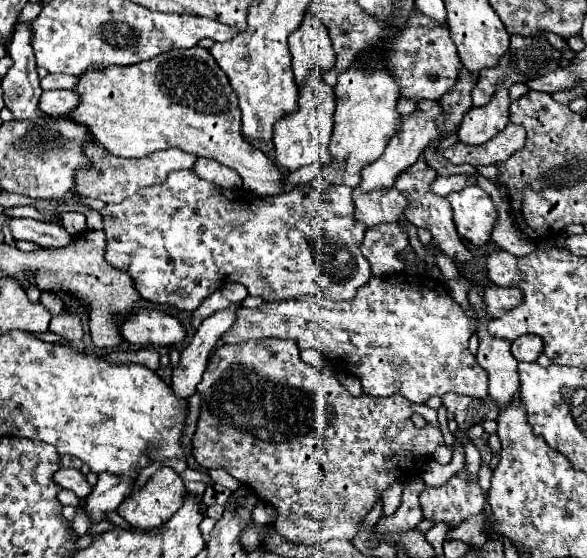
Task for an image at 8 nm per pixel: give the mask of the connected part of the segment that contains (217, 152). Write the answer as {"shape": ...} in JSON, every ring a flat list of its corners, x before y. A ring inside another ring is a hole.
{"shape":[[198,45,192,49,172,49,164,55,130,67,90,67,84,75,80,75,78,85,72,91,78,93,80,103,66,117,86,125,92,139,116,157,146,157,160,149,178,147,186,153,210,157,226,167,236,169,244,181,244,189,250,193,278,195,286,191,282,171,264,153,252,149,244,141,240,133,240,107,236,93,208,49]]}

